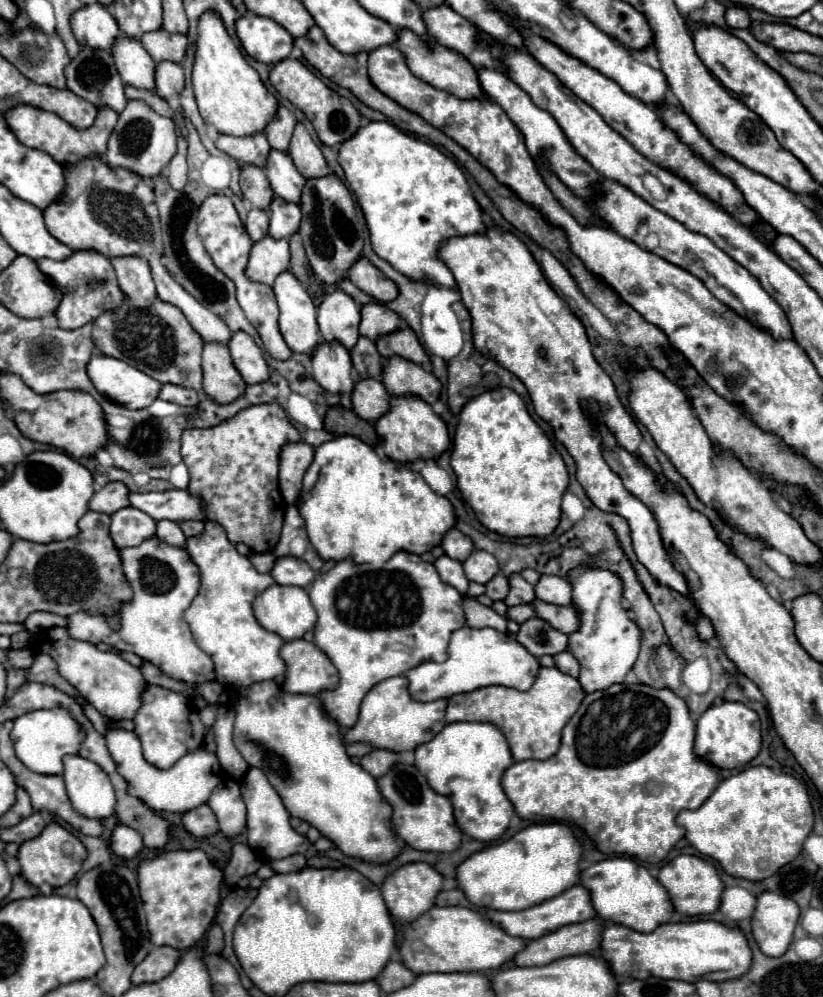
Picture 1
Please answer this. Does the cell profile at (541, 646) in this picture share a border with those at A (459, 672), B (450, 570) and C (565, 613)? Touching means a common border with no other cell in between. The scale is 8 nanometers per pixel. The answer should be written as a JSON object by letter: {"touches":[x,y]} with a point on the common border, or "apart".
{"A":{"touches":[525,647]},"B":"apart","C":{"touches":[551,625]}}

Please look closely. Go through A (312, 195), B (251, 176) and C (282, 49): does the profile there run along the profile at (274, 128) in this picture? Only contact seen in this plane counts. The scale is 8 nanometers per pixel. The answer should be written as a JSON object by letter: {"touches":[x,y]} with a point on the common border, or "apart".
{"A":"apart","B":"apart","C":"apart"}

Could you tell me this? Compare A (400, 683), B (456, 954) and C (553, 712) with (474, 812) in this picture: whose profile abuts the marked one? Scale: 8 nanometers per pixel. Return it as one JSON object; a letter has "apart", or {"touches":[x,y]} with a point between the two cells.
{"A":{"touches":[431,739]},"B":"apart","C":{"touches":[493,724]}}

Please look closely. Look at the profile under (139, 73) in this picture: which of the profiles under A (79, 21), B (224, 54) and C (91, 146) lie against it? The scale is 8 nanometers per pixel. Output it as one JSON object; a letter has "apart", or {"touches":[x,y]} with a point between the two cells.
{"A":{"touches":[114,42]},"B":"apart","C":"apart"}

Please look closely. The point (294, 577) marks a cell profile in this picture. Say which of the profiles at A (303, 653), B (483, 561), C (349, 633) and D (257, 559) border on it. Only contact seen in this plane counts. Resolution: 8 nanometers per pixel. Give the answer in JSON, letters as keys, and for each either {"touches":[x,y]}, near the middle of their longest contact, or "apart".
{"A":"apart","B":"apart","C":{"touches":[313,581]},"D":{"touches":[272,566]}}

